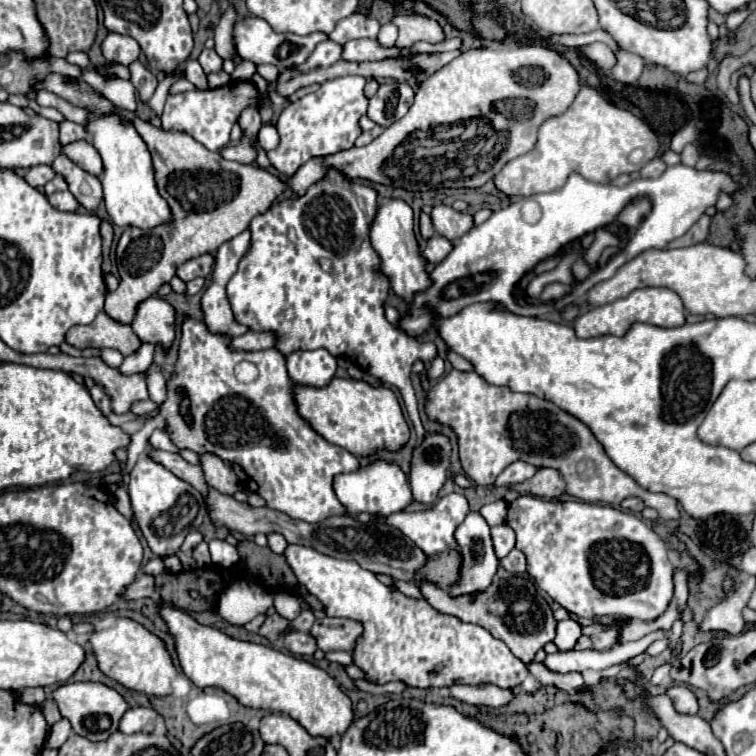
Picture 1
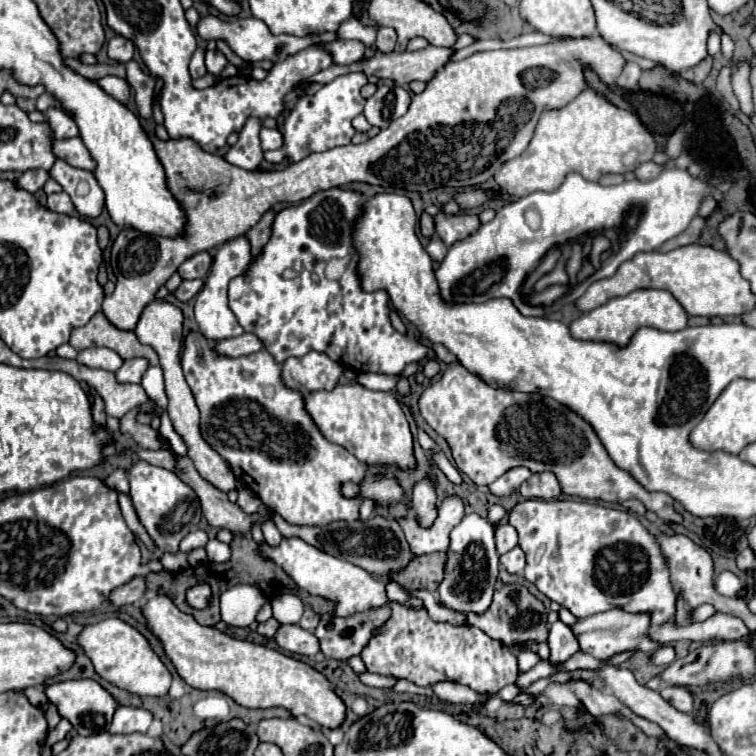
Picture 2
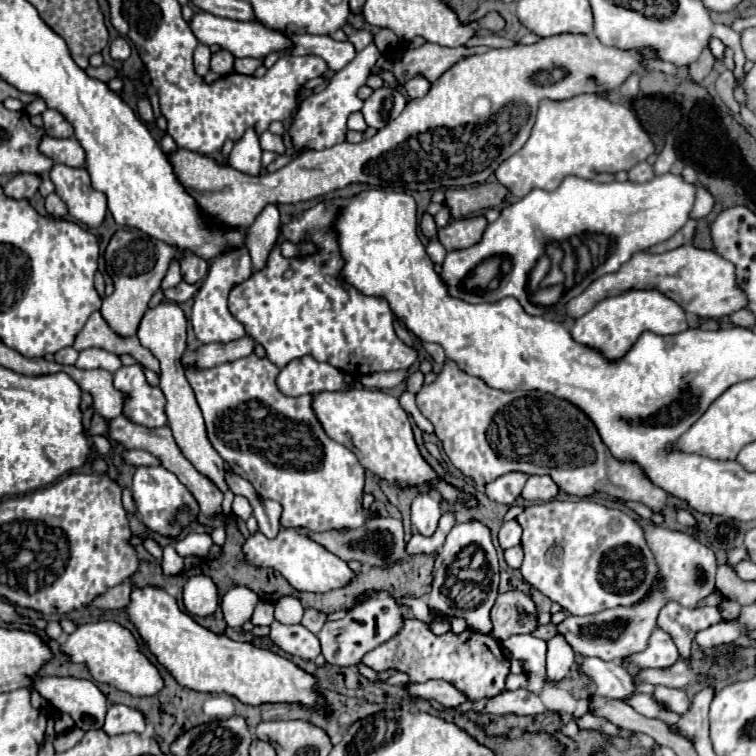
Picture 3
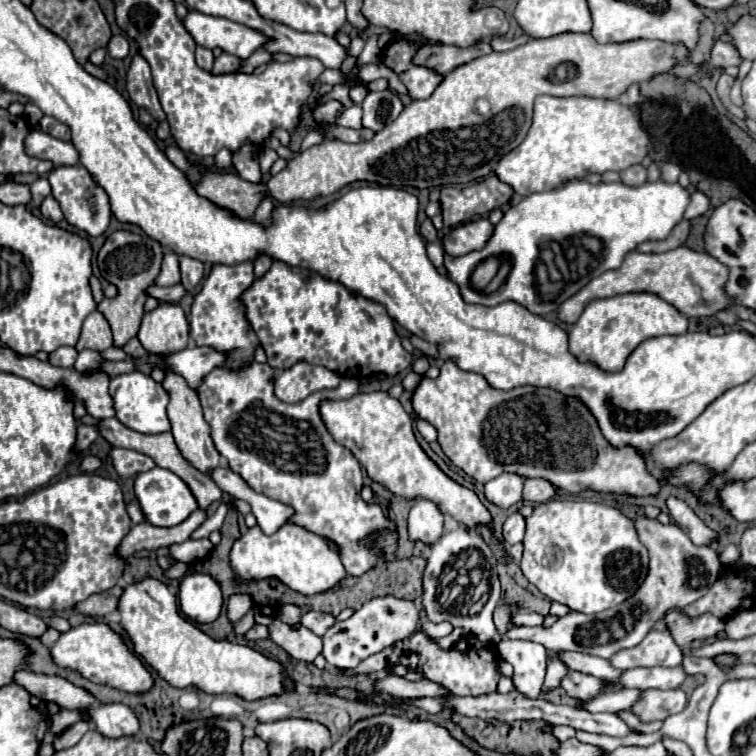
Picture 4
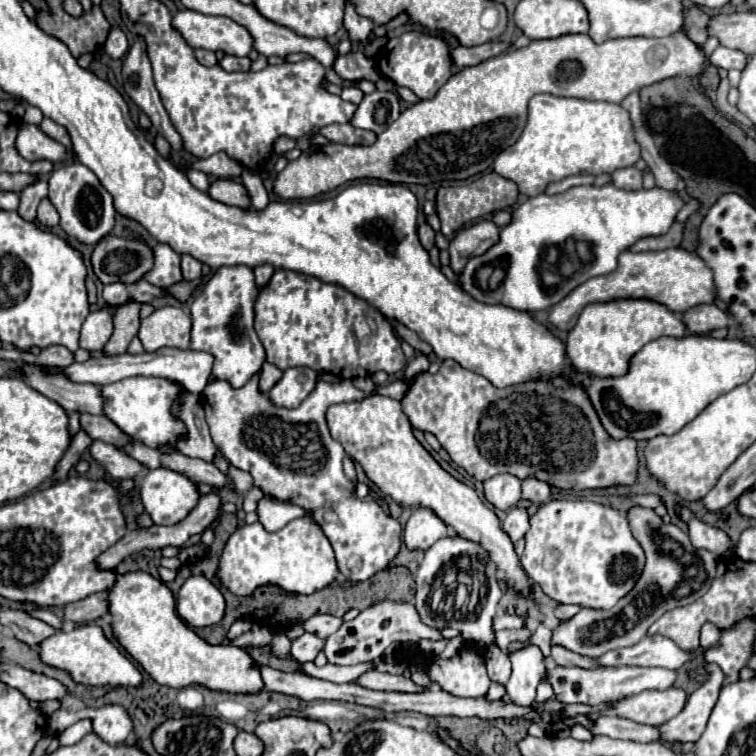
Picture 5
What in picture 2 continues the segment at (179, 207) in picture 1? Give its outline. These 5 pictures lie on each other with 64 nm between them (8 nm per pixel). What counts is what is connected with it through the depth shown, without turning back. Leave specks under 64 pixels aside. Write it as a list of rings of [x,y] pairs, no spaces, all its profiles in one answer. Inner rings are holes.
[[[600,36],[564,38],[554,44],[530,46],[530,48],[474,52],[464,60],[448,62],[448,66],[442,66],[442,70],[436,72],[436,78],[432,78],[432,82],[428,82],[426,88],[412,98],[408,112],[402,118],[394,120],[388,128],[380,130],[378,136],[358,146],[348,144],[328,152],[310,154],[308,158],[290,164],[278,172],[244,170],[240,166],[226,162],[222,156],[200,150],[200,146],[196,146],[196,142],[192,142],[190,138],[160,140],[158,136],[148,136],[166,172],[166,186],[186,216],[184,230],[174,238],[144,234],[134,228],[122,230],[112,246],[116,290],[104,298],[102,312],[116,328],[134,330],[144,306],[154,300],[158,288],[166,284],[166,280],[178,270],[178,266],[184,260],[204,250],[210,252],[216,246],[246,234],[278,202],[302,202],[318,190],[326,190],[332,186],[346,186],[350,182],[368,182],[384,188],[400,188],[414,192],[426,192],[440,186],[448,188],[480,186],[488,178],[492,178],[504,162],[520,156],[528,148],[536,122],[540,120],[540,114],[544,110],[560,110],[568,102],[572,102],[584,88],[588,88],[584,82],[584,66],[590,66],[600,76],[602,82],[612,84],[620,74],[624,62],[626,62],[624,56],[614,48],[610,48]]]

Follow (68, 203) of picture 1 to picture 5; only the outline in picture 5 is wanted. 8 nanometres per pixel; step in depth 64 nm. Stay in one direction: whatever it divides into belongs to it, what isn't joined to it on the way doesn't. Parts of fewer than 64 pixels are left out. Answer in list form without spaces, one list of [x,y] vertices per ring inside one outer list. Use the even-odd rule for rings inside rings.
[[[44,198],[38,206],[38,222],[42,226],[48,226],[48,228],[58,226],[58,222],[60,222],[60,216],[56,214],[56,208],[52,206],[52,202],[48,198]]]

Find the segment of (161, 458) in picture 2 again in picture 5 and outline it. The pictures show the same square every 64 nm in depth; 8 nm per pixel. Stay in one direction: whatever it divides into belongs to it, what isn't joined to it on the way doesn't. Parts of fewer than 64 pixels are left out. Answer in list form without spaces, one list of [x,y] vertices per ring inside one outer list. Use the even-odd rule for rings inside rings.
[[[94,442],[90,448],[96,462],[100,462],[114,478],[136,478],[146,472],[146,466],[140,466],[136,458],[128,458],[124,450],[114,448],[106,442]]]

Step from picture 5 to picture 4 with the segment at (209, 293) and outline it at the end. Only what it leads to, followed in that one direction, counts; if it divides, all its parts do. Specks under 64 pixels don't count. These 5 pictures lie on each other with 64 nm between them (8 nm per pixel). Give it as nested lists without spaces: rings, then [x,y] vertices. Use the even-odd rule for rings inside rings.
[[[238,262],[236,266],[212,266],[206,276],[202,290],[196,294],[190,312],[190,336],[198,346],[212,346],[220,352],[226,352],[226,366],[240,368],[254,358],[254,344],[258,344],[256,334],[252,332],[248,320],[244,318],[244,308],[238,302],[242,290],[246,290],[254,280],[252,262]]]

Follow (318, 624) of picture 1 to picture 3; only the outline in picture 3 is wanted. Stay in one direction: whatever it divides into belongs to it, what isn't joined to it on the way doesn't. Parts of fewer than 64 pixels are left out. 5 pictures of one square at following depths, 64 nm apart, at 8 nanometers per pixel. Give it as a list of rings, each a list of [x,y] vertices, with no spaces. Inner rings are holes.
[[[380,594],[380,598],[370,598],[364,604],[350,610],[342,620],[326,622],[318,632],[318,640],[322,644],[322,654],[328,664],[336,666],[354,666],[362,660],[366,652],[380,646],[388,638],[392,638],[402,628],[402,618],[408,614],[408,608],[396,604],[390,594]]]

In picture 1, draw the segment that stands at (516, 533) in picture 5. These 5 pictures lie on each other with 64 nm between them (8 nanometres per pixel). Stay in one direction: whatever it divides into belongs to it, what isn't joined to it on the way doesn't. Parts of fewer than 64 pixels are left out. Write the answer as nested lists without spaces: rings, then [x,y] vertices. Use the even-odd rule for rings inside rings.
[[[508,524],[494,526],[494,530],[492,530],[492,542],[494,542],[494,550],[496,550],[498,560],[502,560],[504,556],[510,554],[510,550],[512,550],[514,544],[516,544],[516,540],[514,540],[514,530],[512,530]]]

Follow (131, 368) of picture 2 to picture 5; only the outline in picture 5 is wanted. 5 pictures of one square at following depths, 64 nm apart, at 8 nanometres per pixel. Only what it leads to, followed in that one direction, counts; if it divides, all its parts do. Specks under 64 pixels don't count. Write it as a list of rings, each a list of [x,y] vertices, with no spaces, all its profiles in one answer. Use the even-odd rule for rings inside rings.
[[[124,378],[102,388],[102,396],[106,400],[104,412],[114,424],[120,426],[120,430],[124,430],[126,434],[150,448],[160,448],[166,442],[176,444],[176,438],[186,432],[184,424],[170,414],[170,406],[176,400],[178,392],[180,386],[166,378]]]

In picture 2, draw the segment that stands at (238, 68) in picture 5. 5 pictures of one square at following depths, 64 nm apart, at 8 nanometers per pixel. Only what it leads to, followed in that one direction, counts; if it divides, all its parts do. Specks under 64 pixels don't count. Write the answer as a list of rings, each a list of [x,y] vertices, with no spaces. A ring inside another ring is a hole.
[[[206,50],[206,58],[204,58],[204,62],[206,62],[206,70],[208,70],[208,74],[214,74],[214,76],[218,76],[218,74],[224,70],[224,66],[228,64],[226,58],[224,58],[218,50]]]

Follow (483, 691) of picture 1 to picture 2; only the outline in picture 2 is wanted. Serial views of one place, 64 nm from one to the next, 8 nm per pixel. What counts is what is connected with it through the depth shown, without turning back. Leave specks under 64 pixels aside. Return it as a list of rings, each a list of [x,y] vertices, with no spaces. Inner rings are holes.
[[[438,682],[432,686],[436,696],[450,704],[486,704],[492,694],[476,694],[476,690],[468,690],[468,686],[460,686],[456,682]]]

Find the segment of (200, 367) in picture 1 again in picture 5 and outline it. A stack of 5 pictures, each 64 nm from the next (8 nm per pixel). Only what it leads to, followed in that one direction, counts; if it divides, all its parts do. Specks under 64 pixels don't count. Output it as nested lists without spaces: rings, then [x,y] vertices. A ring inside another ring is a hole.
[[[254,374],[240,390],[232,390],[228,382],[206,384],[202,392],[202,406],[204,406],[206,422],[210,426],[210,434],[218,452],[224,454],[224,458],[234,468],[248,472],[254,478],[254,486],[264,490],[264,494],[268,494],[270,498],[278,502],[288,502],[288,498],[296,498],[296,506],[304,508],[306,516],[312,518],[330,540],[336,552],[336,562],[338,562],[340,572],[352,582],[368,580],[378,570],[390,566],[392,558],[396,556],[400,548],[400,524],[392,516],[384,514],[384,510],[376,502],[356,498],[354,492],[356,492],[358,476],[356,476],[354,460],[346,454],[342,444],[330,436],[326,418],[324,418],[328,406],[338,404],[338,402],[362,400],[366,392],[358,390],[352,384],[352,380],[342,380],[338,384],[320,382],[314,388],[314,392],[298,408],[282,408],[282,406],[272,404],[268,392],[262,392],[258,388],[258,382],[260,382],[260,374]]]

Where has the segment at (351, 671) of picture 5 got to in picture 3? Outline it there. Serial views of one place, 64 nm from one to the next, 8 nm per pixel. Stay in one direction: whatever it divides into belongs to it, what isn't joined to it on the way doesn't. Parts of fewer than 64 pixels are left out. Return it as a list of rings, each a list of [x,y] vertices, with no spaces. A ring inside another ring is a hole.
[[[414,616],[404,618],[404,626],[396,636],[370,650],[362,662],[376,672],[398,670],[410,676],[410,682],[426,682],[432,678],[446,680],[454,684],[458,690],[468,694],[468,698],[492,698],[504,690],[506,678],[510,676],[510,658],[506,658],[502,646],[486,634],[476,634],[464,630],[462,634],[454,634],[452,630],[436,636],[430,626]]]

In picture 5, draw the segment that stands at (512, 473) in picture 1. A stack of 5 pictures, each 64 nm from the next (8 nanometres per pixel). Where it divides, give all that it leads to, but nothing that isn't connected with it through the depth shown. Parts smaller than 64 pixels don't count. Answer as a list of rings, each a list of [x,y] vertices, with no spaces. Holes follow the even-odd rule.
[[[496,474],[494,478],[484,482],[484,496],[490,504],[500,510],[508,510],[516,506],[520,496],[520,480],[512,474]]]

